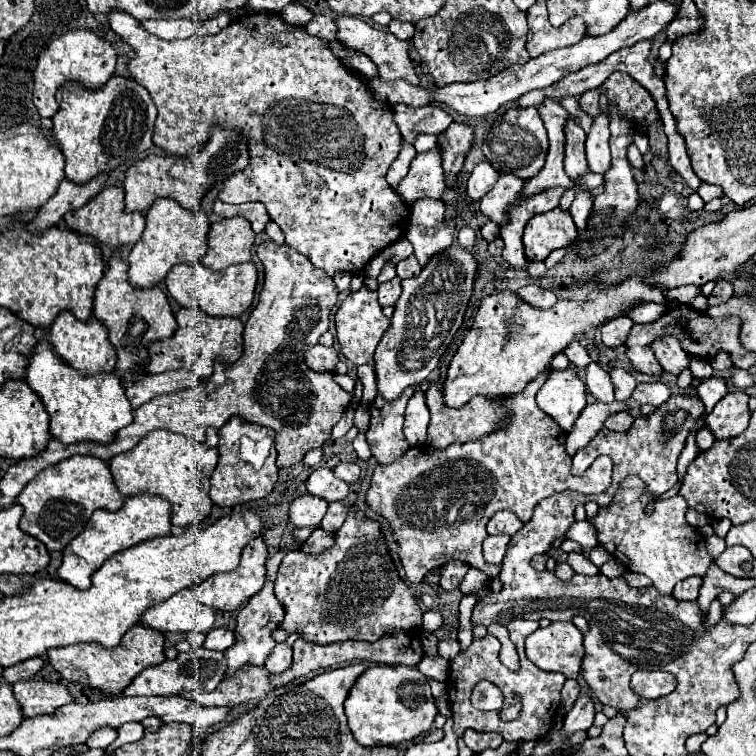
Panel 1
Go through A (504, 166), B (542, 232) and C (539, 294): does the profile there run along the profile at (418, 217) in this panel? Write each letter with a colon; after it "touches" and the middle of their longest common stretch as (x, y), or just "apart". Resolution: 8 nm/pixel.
A: apart
B: apart
C: apart

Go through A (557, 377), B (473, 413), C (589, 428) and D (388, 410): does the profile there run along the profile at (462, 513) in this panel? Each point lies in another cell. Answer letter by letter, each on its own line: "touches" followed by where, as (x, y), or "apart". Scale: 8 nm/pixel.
A: touches (545, 411)
B: touches (479, 437)
C: touches (565, 446)
D: touches (396, 458)

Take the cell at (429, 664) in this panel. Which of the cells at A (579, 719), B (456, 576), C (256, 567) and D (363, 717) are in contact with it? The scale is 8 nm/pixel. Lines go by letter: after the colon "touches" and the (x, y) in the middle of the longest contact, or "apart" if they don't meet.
A: apart
B: apart
C: apart
D: touches (421, 672)

